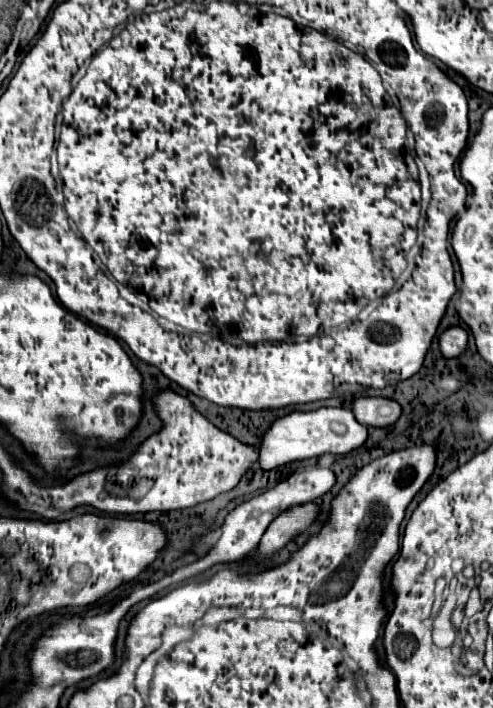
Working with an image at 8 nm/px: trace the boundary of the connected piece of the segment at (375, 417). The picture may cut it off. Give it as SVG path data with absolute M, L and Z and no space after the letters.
M357 397L351 405L351 411L361 425L387 427L399 419L401 405L385 397Z

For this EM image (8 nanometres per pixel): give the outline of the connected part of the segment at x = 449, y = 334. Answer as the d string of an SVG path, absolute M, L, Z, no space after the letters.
M451 327L439 337L439 349L445 359L459 357L467 347L467 331L463 327Z

